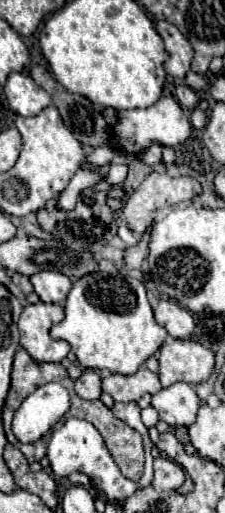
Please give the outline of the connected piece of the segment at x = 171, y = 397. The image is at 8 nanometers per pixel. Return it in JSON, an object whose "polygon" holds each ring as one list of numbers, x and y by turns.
{"polygon":[[173,383,153,395,151,405,167,425,191,425,201,407,201,399,189,383]]}

